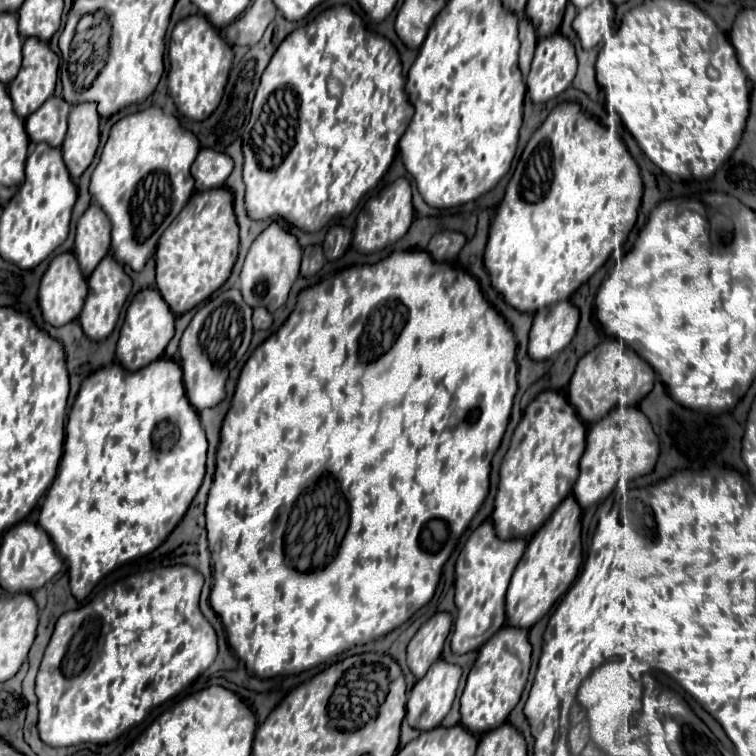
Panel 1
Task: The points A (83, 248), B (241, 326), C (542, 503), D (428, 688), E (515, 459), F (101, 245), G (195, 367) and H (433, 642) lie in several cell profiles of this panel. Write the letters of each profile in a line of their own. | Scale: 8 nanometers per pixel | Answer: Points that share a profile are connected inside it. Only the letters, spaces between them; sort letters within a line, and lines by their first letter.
A F
B G
C E
D
H

